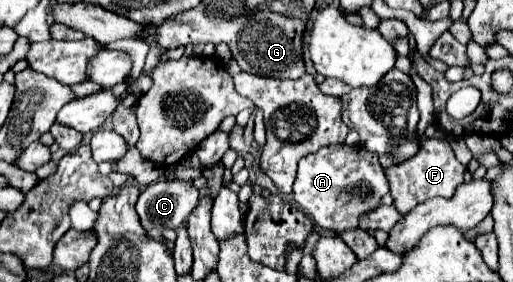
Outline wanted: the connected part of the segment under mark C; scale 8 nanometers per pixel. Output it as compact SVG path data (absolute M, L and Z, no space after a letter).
M162 180L150 184L140 194L136 202L136 212L140 216L144 230L152 230L152 228L178 230L184 224L186 214L190 214L190 210L194 210L196 204L198 204L198 188L192 186L192 180Z

